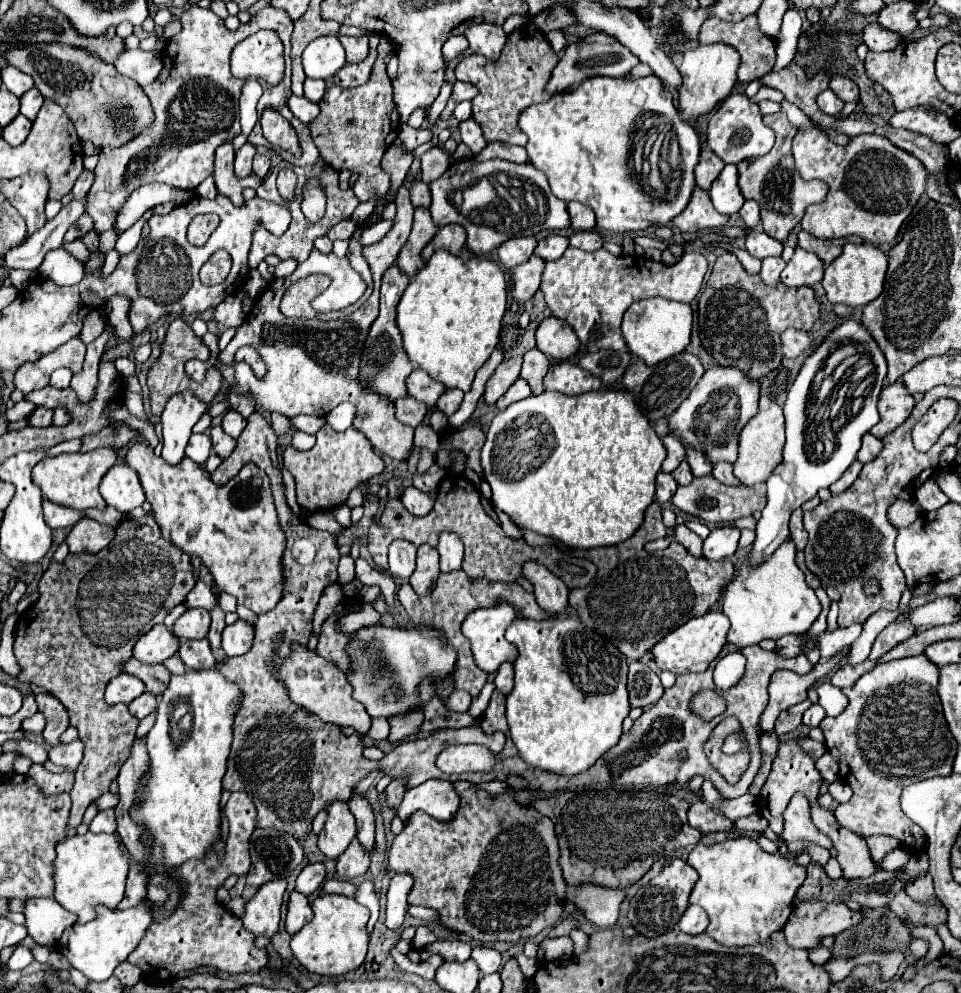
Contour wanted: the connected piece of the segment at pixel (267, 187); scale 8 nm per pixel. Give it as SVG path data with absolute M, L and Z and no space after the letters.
M281 162L265 180L263 180L263 184L257 188L257 196L261 196L261 198L265 200L274 200L277 203L282 203L285 205L285 202L282 201L281 196L279 196L279 192L277 192L277 188L275 188L275 178L277 178L277 170L279 168L285 168L285 166L289 166L289 164L285 164L285 162Z

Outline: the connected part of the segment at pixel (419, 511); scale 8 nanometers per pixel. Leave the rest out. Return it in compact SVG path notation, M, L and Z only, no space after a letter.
M409 486L403 490L401 494L401 502L405 504L405 508L415 514L415 516L427 516L435 504L435 496L437 492L421 492L415 486Z

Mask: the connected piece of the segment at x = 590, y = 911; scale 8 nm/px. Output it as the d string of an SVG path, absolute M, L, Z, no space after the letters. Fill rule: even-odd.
M587 884L583 888L577 888L575 908L579 908L585 918L597 926L611 926L619 918L619 906L623 898L623 890L607 890Z

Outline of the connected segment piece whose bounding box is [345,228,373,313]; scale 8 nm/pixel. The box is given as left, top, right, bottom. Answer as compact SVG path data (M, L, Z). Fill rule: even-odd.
M359 228L359 230L355 230L355 234L353 234L353 236L351 236L351 240L349 240L347 258L349 258L349 264L351 264L351 268L353 268L353 270L355 270L357 274L360 274L361 278L365 280L367 289L357 302L345 309L345 312L350 313L360 308L373 291L371 270L369 270L369 264L367 264L367 260L365 260L365 256L363 256L363 244L359 242L359 238L361 238L361 228Z

